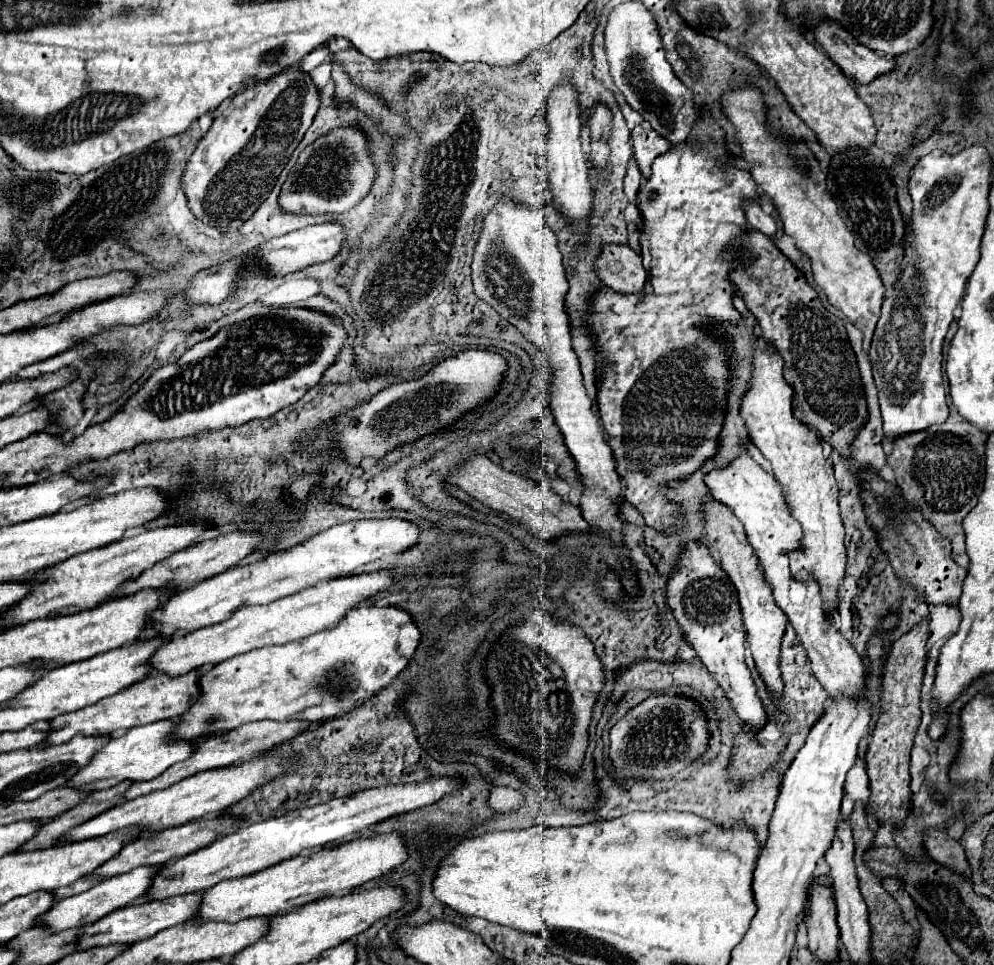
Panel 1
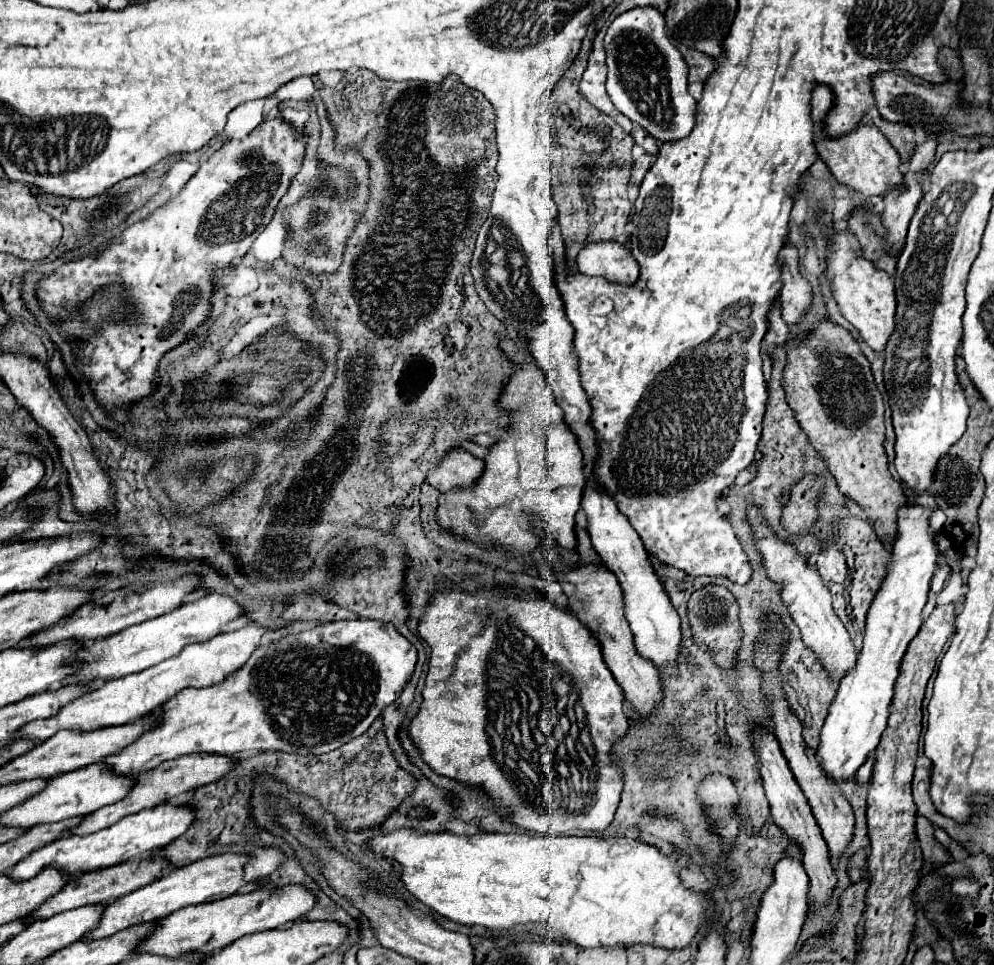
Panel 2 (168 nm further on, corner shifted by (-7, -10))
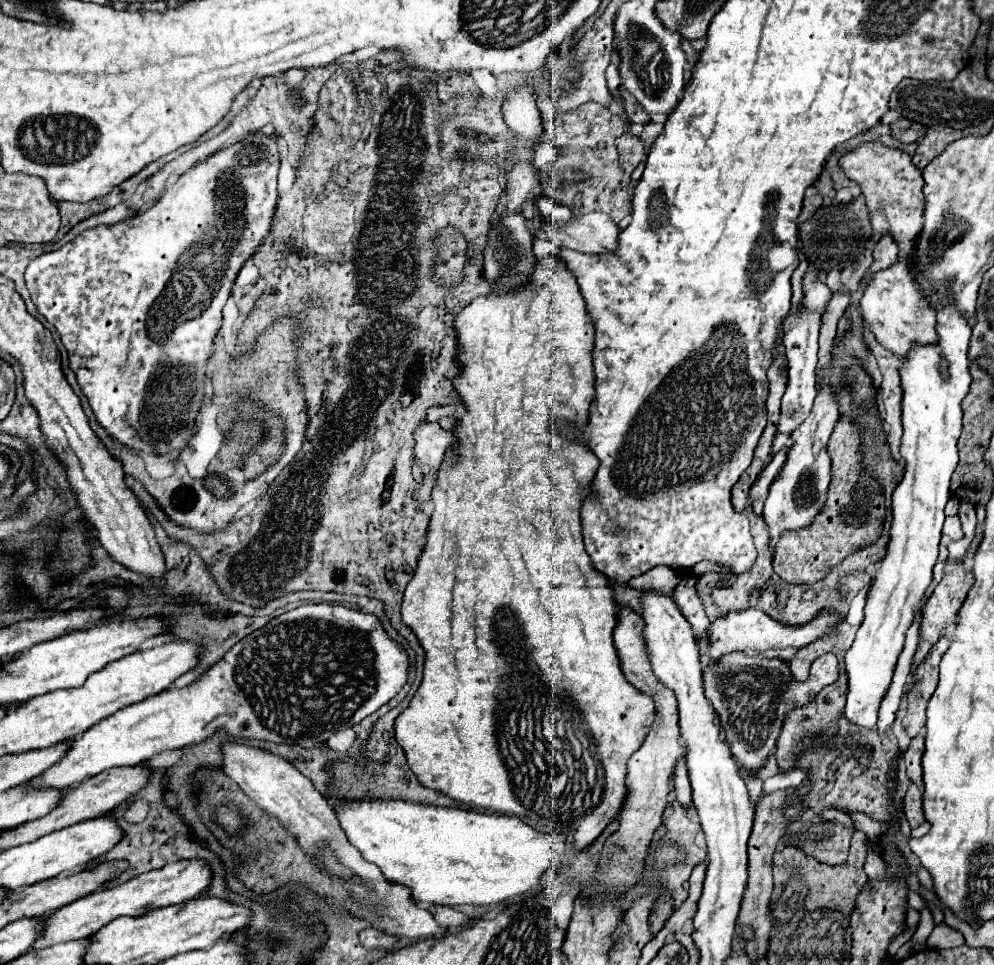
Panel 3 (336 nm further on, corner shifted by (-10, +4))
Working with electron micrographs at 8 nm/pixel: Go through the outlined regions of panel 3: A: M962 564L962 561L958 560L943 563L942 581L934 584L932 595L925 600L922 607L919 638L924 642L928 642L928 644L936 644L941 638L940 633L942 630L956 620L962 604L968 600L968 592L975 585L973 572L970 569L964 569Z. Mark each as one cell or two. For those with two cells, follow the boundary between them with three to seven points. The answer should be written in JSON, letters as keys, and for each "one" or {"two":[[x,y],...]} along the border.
{"A":"one"}

